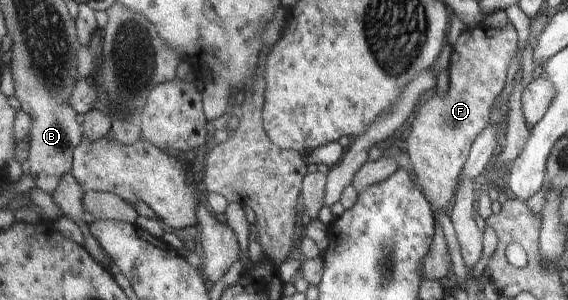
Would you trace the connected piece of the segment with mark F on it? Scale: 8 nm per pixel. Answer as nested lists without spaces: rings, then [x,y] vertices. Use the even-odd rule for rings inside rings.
[[[507,22],[504,31],[484,28],[482,25],[462,31],[451,46],[447,68],[449,81],[445,96],[438,97],[435,94],[423,105],[418,105],[414,119],[410,122],[406,154],[435,220],[433,237],[428,252],[422,259],[421,271],[425,279],[440,280],[450,268],[450,258],[438,224],[438,213],[446,212],[447,206],[453,200],[457,179],[467,161],[470,145],[474,137],[489,123],[492,102],[502,90],[506,70],[517,52],[516,48],[516,31],[510,22]]]

